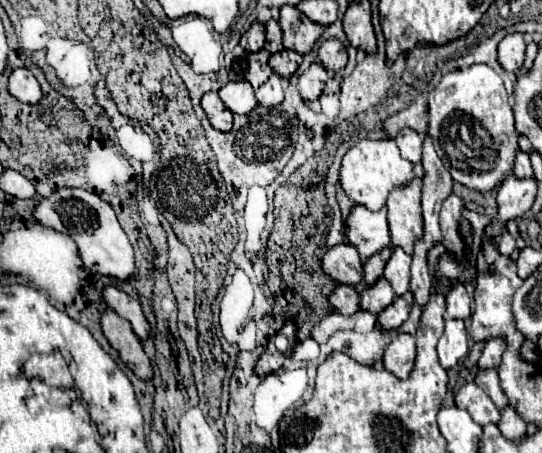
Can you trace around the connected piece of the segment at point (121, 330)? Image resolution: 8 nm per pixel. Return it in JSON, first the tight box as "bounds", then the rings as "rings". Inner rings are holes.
{"bounds":[101,311,153,379],"rings":[[[105,311],[101,317],[101,327],[109,343],[119,351],[121,359],[133,369],[133,373],[139,379],[151,379],[153,377],[153,367],[149,357],[143,351],[143,345],[139,337],[133,333],[133,327],[129,321],[121,319],[113,311]]]}

